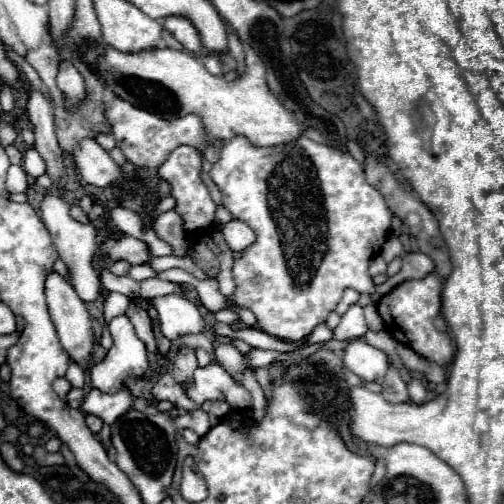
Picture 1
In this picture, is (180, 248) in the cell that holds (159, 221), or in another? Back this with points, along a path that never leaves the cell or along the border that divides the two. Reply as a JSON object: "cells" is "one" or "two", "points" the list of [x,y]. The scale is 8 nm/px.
{"cells":"one","points":[[167,237]]}

